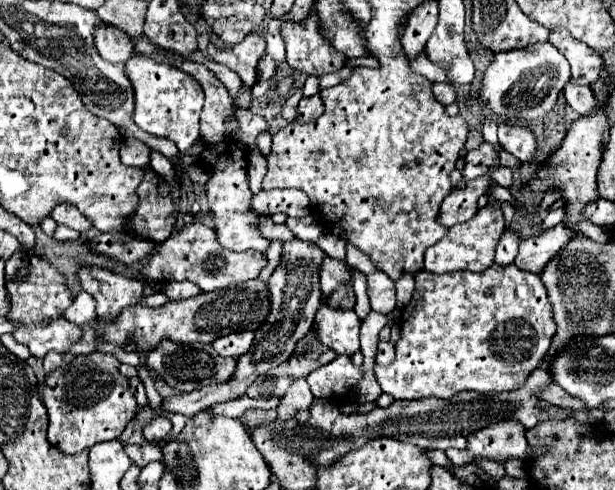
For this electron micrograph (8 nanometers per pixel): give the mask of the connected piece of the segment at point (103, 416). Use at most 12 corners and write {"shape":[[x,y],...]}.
{"shape":[[112,355],[46,377],[48,441],[116,439],[138,403]]}

